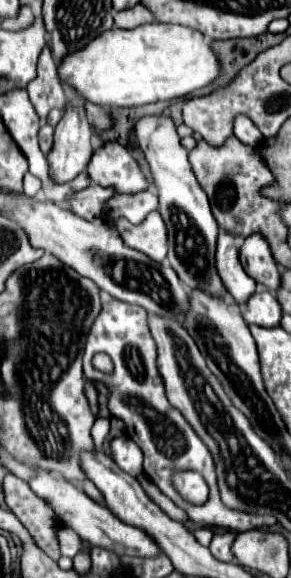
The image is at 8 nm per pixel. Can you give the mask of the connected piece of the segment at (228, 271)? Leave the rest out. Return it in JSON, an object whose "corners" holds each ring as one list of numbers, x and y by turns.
{"corners":[[220,231,218,235,218,249,216,249,216,269,226,287,226,291,234,297,238,305,246,305,248,299,256,291,256,281,246,275,240,259,238,249,234,247,234,235]]}

